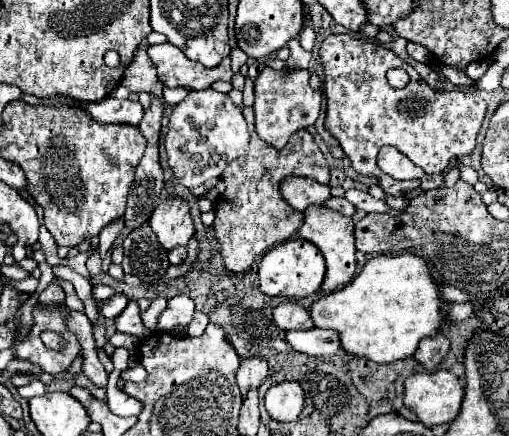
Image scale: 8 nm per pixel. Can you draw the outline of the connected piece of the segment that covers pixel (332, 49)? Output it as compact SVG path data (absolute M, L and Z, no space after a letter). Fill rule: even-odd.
M350 33L344 35L328 35L322 45L320 45L320 61L324 65L324 93L326 93L326 131L340 143L342 151L350 157L352 167L360 173L360 175L372 175L378 179L378 185L394 197L400 197L402 193L420 187L420 179L410 179L410 181L398 181L392 179L390 175L386 175L378 165L376 165L376 157L378 151L384 145L392 145L396 147L400 153L404 153L414 165L422 167L426 175L436 175L442 173L452 159L460 159L466 157L468 153L474 151L476 147L476 137L478 131L482 127L484 115L486 115L486 101L474 93L474 91L452 91L452 93L438 93L434 89L430 89L422 77L404 61L400 59L396 53L392 53L390 49L364 41L364 39L356 39ZM392 67L400 67L404 71L408 71L410 75L410 83L404 89L394 89L390 87L390 83L386 81L386 71Z

